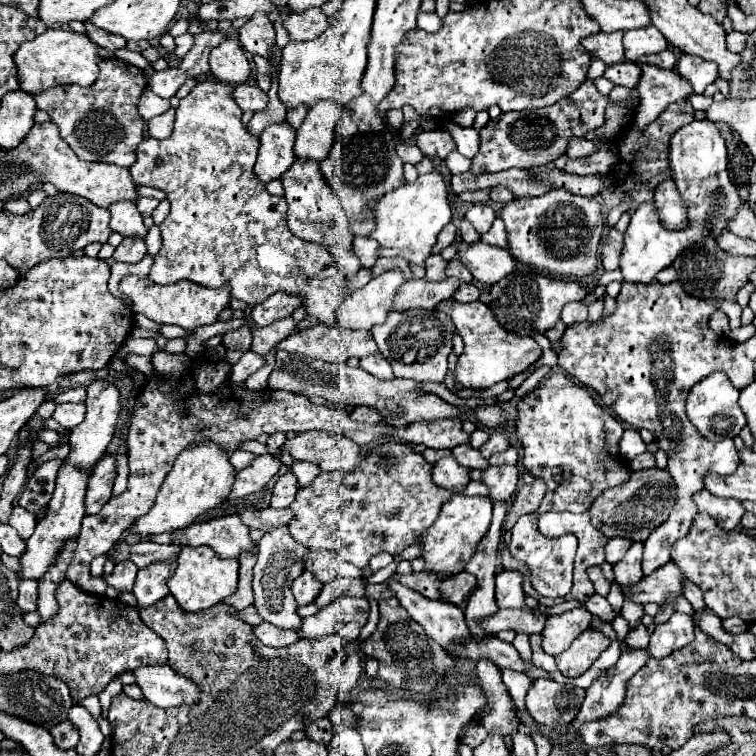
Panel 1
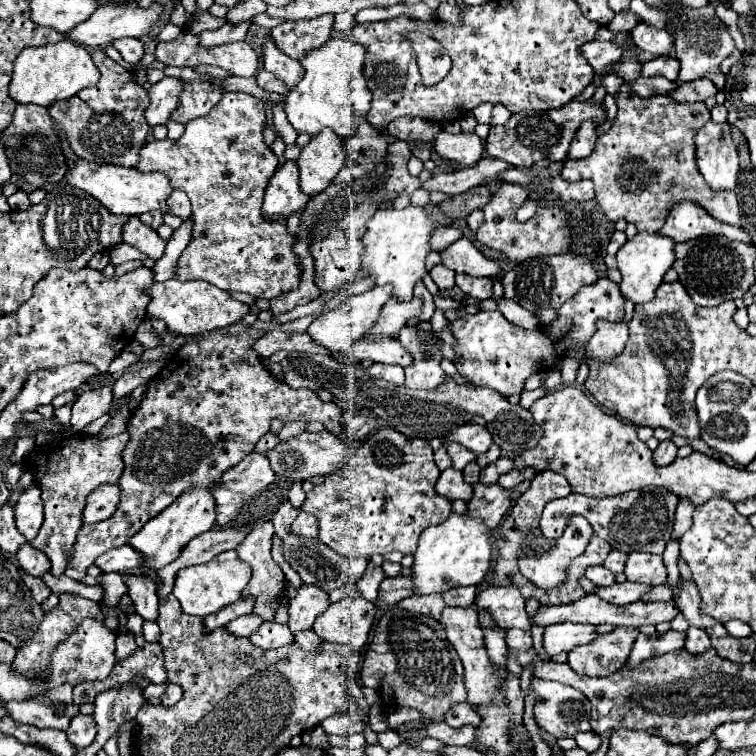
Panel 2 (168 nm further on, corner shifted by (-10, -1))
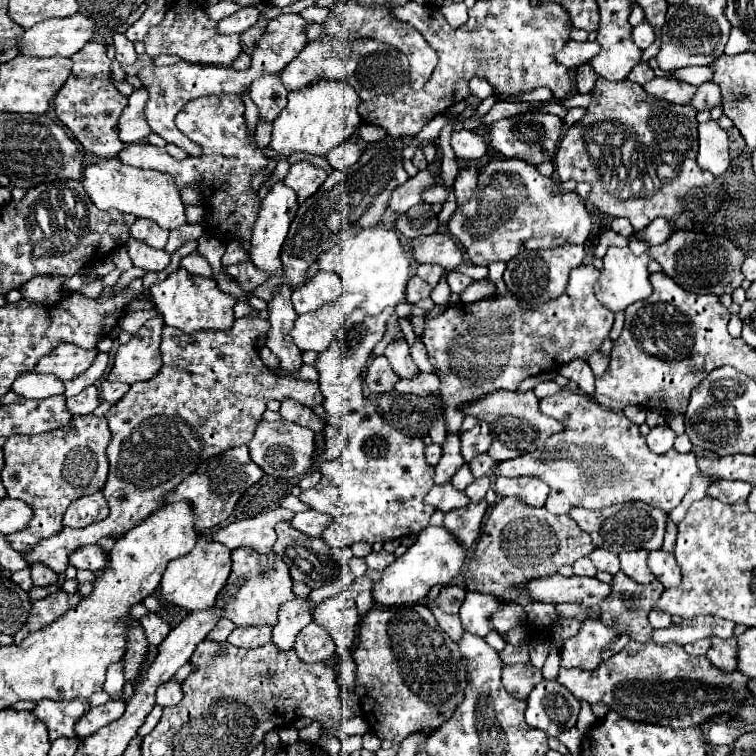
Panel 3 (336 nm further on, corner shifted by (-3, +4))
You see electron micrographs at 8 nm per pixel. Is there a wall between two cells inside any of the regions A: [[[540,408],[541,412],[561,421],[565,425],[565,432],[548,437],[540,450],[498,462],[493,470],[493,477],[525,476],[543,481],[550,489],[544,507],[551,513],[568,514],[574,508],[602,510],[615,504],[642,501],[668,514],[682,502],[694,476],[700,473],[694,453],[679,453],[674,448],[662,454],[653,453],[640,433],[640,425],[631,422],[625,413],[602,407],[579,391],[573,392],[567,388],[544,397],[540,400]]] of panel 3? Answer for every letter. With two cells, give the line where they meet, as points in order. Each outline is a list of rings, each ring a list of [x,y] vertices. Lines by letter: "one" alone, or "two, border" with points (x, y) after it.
A: one

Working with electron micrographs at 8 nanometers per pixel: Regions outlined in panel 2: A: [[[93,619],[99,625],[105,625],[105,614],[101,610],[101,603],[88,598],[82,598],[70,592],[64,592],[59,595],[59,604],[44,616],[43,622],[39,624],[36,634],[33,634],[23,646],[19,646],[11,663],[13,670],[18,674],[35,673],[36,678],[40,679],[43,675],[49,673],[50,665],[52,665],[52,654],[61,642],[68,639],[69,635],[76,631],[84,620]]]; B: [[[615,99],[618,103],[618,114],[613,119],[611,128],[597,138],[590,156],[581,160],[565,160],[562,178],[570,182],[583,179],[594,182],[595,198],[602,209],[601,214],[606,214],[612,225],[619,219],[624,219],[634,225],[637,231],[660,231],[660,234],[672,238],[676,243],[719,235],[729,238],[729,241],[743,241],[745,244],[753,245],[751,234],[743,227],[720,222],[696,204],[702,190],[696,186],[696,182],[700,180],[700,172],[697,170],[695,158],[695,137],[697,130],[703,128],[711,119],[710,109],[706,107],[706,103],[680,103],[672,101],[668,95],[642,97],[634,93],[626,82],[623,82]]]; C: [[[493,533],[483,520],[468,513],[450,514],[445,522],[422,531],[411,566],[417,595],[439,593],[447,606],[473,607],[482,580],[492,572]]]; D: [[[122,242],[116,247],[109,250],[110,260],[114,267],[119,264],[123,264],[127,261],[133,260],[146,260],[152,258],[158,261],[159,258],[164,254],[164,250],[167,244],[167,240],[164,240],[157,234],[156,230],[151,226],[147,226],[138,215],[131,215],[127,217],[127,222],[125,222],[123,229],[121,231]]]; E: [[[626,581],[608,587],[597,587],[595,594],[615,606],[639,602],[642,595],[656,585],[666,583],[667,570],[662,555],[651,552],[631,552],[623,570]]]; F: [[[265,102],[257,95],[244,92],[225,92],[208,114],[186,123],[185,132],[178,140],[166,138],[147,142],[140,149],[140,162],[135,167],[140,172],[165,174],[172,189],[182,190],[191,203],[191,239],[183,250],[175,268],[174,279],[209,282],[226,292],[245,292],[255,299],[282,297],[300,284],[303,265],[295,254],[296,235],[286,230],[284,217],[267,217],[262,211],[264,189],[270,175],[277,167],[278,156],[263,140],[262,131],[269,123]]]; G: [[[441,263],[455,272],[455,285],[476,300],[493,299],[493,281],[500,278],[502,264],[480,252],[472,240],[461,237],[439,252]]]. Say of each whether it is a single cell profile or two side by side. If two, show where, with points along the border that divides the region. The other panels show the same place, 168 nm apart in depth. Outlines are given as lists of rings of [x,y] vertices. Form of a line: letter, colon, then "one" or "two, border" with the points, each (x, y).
A: one
B: two, border (695, 202), (688, 199), (676, 201), (668, 209), (660, 230)
C: two, border (480, 586), (478, 584), (458, 586), (448, 589), (441, 594)
D: two, border (122, 242), (133, 245), (149, 257)
E: two, border (627, 578), (629, 581), (651, 584), (653, 586)
F: one
G: two, border (455, 273), (469, 273), (490, 277), (493, 280)

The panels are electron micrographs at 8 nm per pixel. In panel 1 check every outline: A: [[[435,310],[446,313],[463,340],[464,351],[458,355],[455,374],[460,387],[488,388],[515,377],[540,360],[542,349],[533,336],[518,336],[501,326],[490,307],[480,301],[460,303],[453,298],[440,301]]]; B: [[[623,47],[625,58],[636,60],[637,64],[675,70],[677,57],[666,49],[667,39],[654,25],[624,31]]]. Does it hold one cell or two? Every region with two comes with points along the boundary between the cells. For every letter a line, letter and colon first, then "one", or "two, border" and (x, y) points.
A: one
B: two, border (665, 50), (645, 54), (634, 59)

